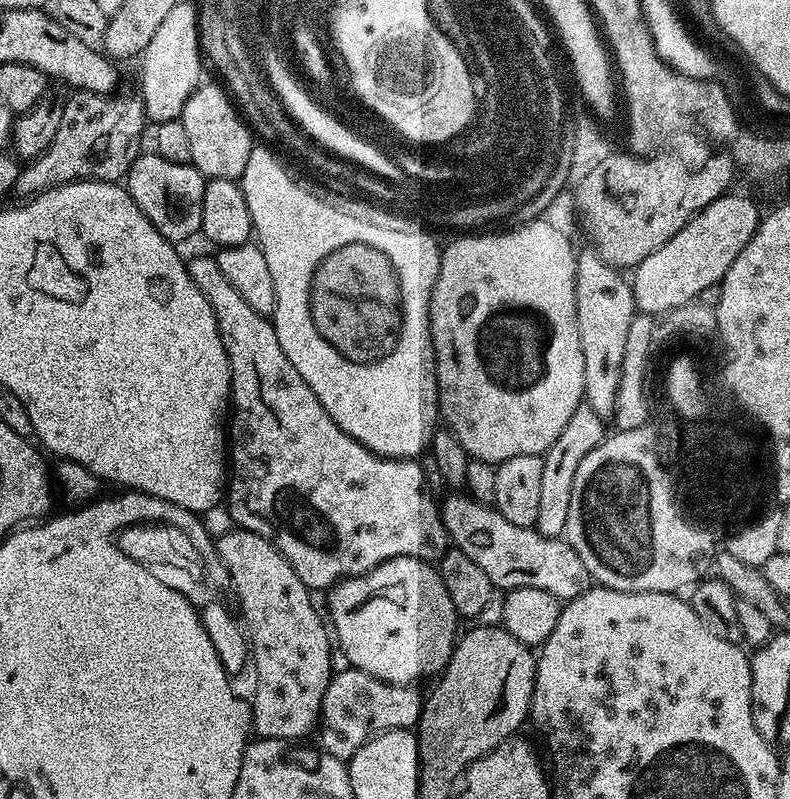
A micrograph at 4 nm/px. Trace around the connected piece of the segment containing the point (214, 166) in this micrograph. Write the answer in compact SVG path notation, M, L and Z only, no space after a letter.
M201 83L186 102L184 111L180 113L180 121L186 126L186 134L190 137L192 167L197 168L205 178L239 181L246 170L246 158L250 158L252 153L254 136L235 103L230 99L229 93L219 83L216 84Z

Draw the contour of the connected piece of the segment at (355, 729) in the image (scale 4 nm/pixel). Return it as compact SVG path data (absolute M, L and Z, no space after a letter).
M344 666L341 672L339 669L326 686L326 694L322 698L322 710L318 721L321 748L319 751L325 756L333 756L347 762L371 736L376 736L379 732L388 728L415 729L420 723L420 711L424 709L424 696L418 689L419 687L406 684L387 684L386 681L351 666Z

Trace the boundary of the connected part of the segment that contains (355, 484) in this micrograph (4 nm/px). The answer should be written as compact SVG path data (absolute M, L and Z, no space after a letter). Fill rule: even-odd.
M212 256L198 257L187 261L187 266L194 286L198 286L198 290L202 290L206 302L210 302L210 306L214 310L214 318L220 331L222 346L228 355L228 365L232 375L230 471L226 476L226 504L228 500L228 512L232 515L233 525L236 528L245 528L247 532L257 532L259 536L265 536L267 540L271 540L272 545L282 554L282 558L286 558L286 562L290 562L290 566L294 566L294 574L298 574L298 578L302 578L302 582L310 590L331 589L333 584L338 584L350 576L360 576L363 572L368 572L374 566L378 566L390 558L409 556L429 562L439 561L449 547L450 541L448 533L444 531L444 523L440 517L437 501L432 501L433 493L425 485L419 463L415 459L391 460L385 456L379 456L366 446L359 444L354 438L350 438L350 434L346 434L346 430L342 430L342 426L338 426L338 422L334 422L334 418L330 418L330 414L326 414L326 410L322 406L322 402L318 402L314 390L310 390L310 386L306 386L306 382L302 382L302 374L298 374L298 370L294 370L294 366L290 366L290 358L286 358L286 354L282 354L282 346L278 346L275 323L269 317L258 314L258 310L253 310L242 299L242 294L238 294L238 290L234 290L234 286L230 286L226 274L222 274L222 270L218 270L216 259Z

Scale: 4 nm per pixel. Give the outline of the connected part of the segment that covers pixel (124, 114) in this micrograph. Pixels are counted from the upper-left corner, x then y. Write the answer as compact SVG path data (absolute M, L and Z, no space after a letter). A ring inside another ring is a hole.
M76 90L71 93L72 97L67 97L64 100L64 113L62 114L62 122L58 125L58 131L55 132L54 138L50 142L50 146L40 156L34 160L29 160L21 167L18 174L18 182L16 183L15 191L21 192L21 197L31 198L45 192L51 188L57 188L63 184L69 184L75 180L107 180L109 182L120 182L127 177L130 166L136 161L136 157L141 155L142 148L140 148L140 139L144 136L144 124L146 125L146 117L144 114L144 102L139 95L135 96L120 96L121 94L105 94L103 92L85 92L83 90Z

